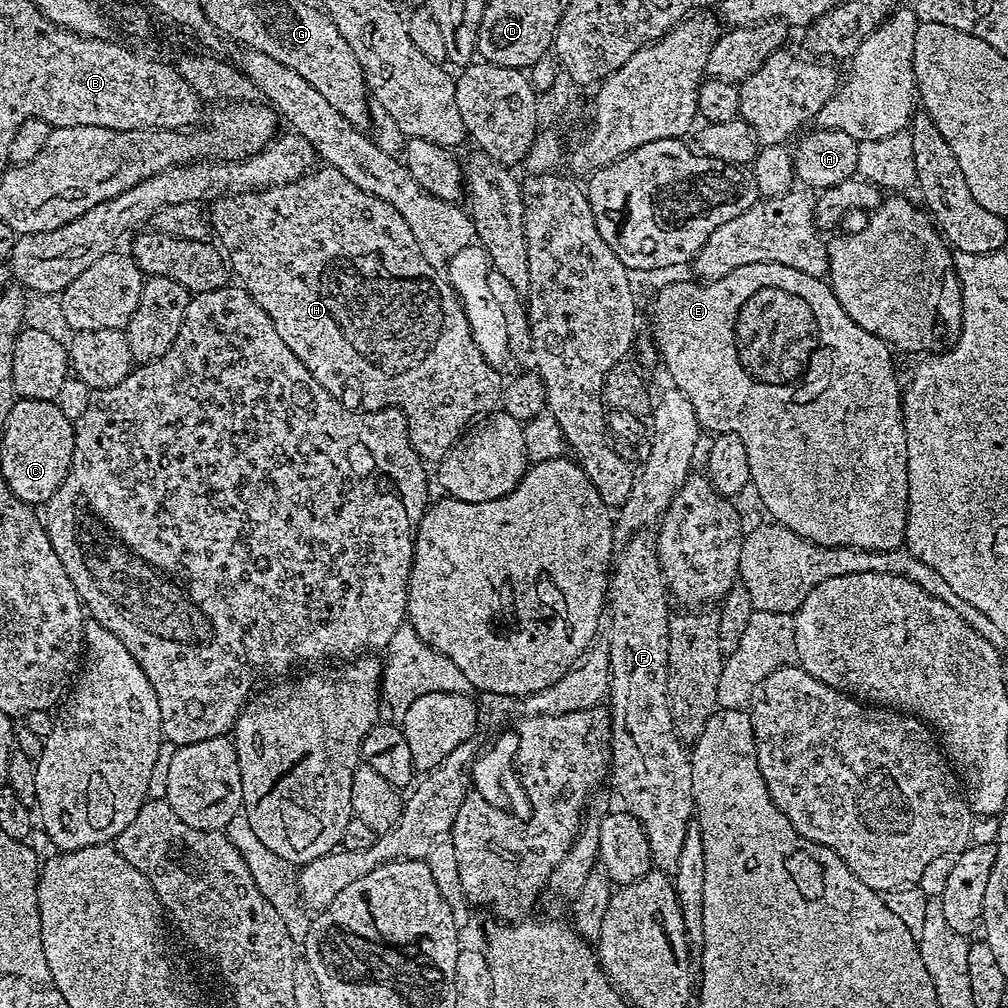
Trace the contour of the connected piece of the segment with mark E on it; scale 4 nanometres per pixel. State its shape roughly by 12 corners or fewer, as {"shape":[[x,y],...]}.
{"shape":[[781,264],[652,328],[775,523],[905,543],[893,349]]}

